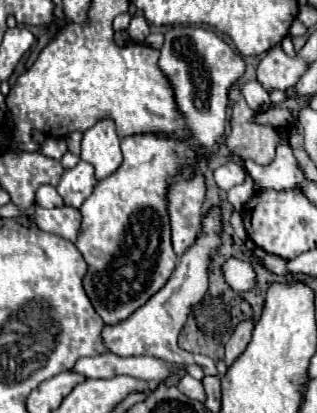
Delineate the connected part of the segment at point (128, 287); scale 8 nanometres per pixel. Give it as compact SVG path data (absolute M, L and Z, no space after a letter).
M182 25L164 35L158 65L174 89L188 137L164 137L160 133L124 137L122 165L108 179L102 179L80 207L82 229L76 247L90 265L84 289L106 325L128 319L172 275L178 257L170 241L168 189L184 171L198 173L200 155L208 159L216 155L230 105L228 91L246 71L244 59L214 31Z

